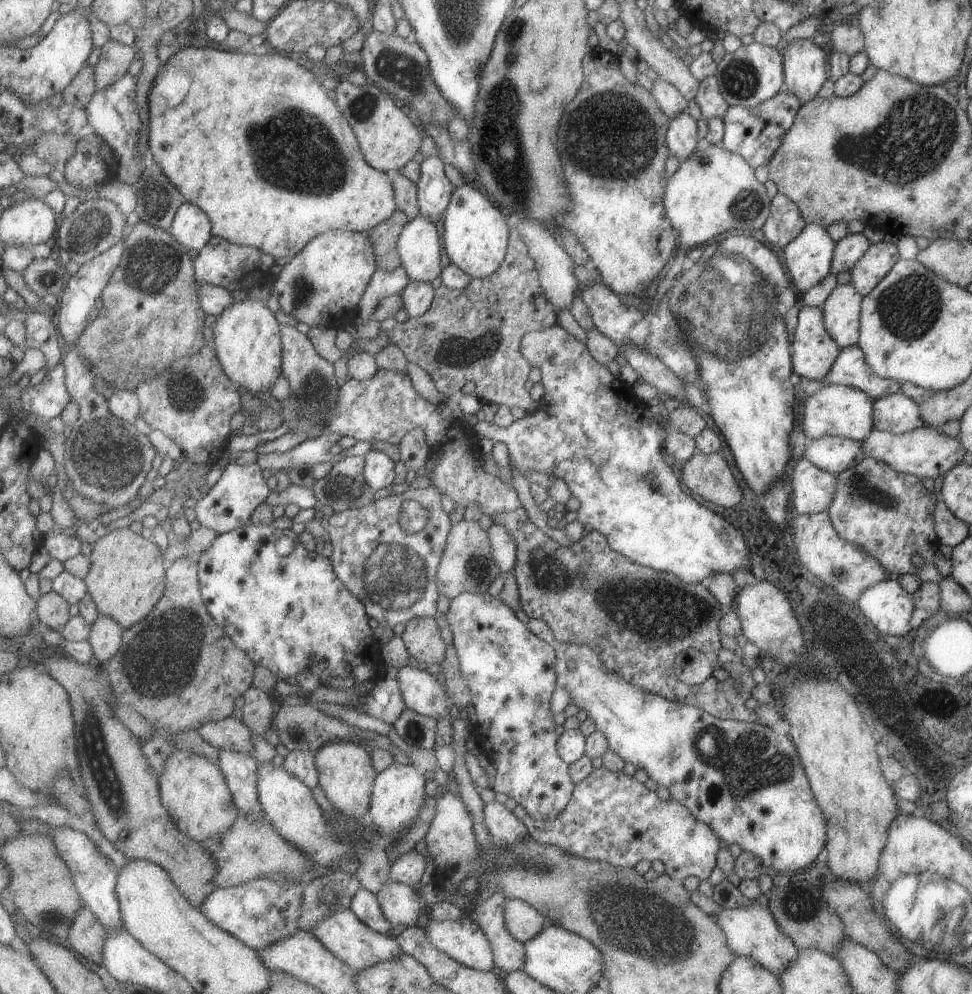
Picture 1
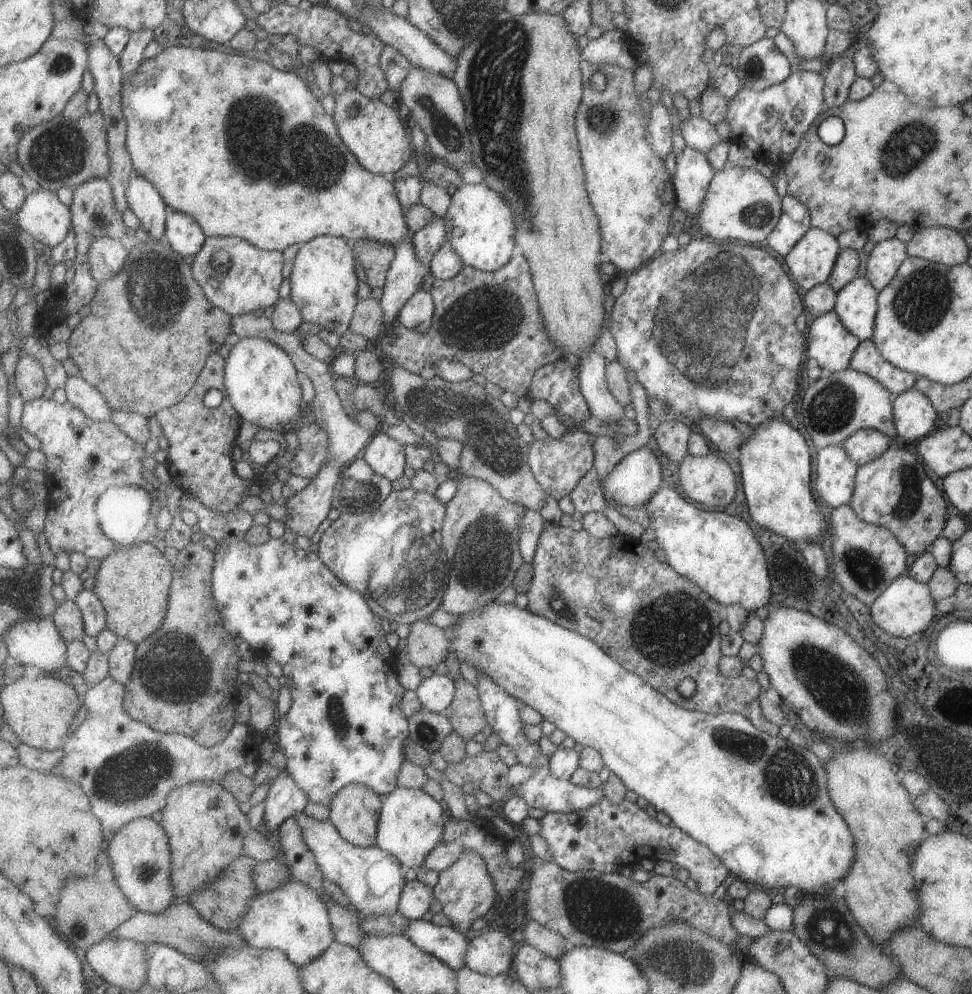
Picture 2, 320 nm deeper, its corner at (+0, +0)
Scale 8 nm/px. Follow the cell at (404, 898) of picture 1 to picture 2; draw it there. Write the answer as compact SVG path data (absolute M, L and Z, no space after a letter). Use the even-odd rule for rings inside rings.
M419 879L409 881L403 891L398 912L412 920L421 919L431 910L435 898L434 887L422 884Z

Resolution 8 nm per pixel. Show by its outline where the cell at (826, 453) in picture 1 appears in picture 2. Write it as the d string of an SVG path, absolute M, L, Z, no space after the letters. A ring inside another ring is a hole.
M859 429L840 444L857 466L879 458L892 445L892 438L873 429Z

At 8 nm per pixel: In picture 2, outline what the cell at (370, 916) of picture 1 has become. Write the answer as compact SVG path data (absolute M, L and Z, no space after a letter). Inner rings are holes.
M412 920L405 935L456 971L468 966L466 958L471 935L461 933L451 925L439 926L431 921Z

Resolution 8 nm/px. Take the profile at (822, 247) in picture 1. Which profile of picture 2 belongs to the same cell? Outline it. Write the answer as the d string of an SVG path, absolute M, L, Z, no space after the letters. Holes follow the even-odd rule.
M810 226L784 256L787 272L801 290L809 290L826 282L840 249L836 237Z

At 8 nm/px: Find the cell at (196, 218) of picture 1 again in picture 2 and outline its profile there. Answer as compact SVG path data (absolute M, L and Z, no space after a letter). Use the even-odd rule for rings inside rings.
M168 207L167 214L167 238L175 252L183 256L201 252L208 236L197 220L171 207Z

